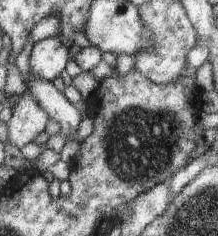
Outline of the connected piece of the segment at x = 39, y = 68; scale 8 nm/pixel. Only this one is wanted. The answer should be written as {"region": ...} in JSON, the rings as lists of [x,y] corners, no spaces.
{"region":[[[49,37],[33,44],[29,62],[35,78],[52,83],[61,76],[70,60],[70,52],[61,39]]]}

